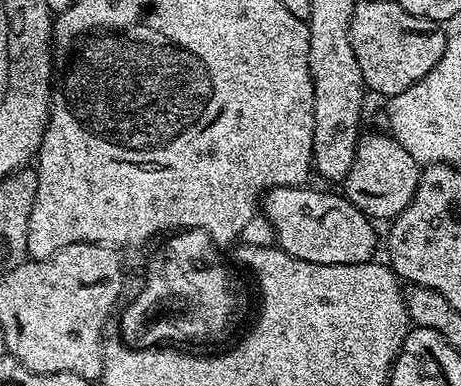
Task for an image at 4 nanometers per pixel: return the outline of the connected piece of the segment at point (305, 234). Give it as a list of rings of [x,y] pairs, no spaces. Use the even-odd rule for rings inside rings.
[[[277,187],[268,189],[261,209],[271,224],[274,240],[278,248],[301,259],[305,263],[321,263],[322,265],[356,265],[362,261],[370,261],[376,256],[375,244],[380,244],[381,237],[375,234],[376,222],[359,210],[346,195],[339,197],[335,193],[322,193],[312,187]]]

